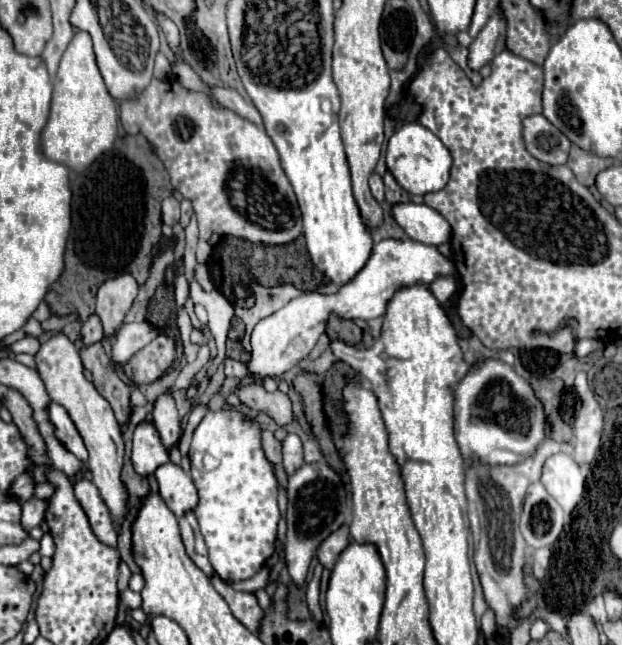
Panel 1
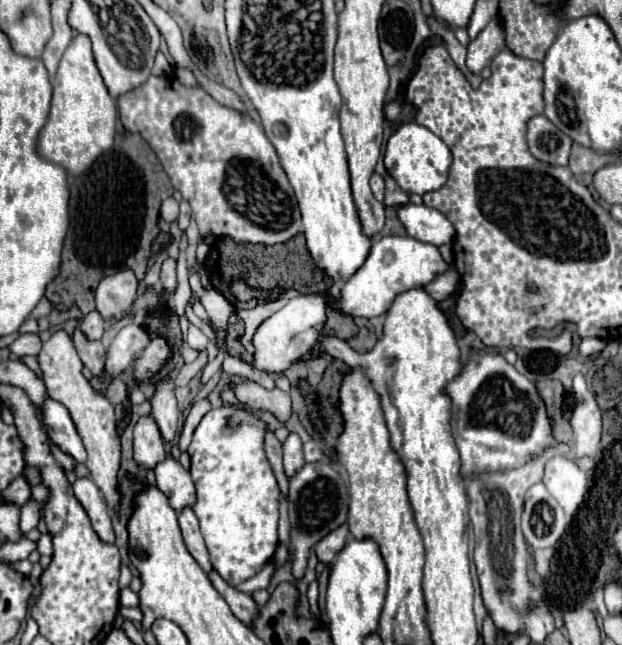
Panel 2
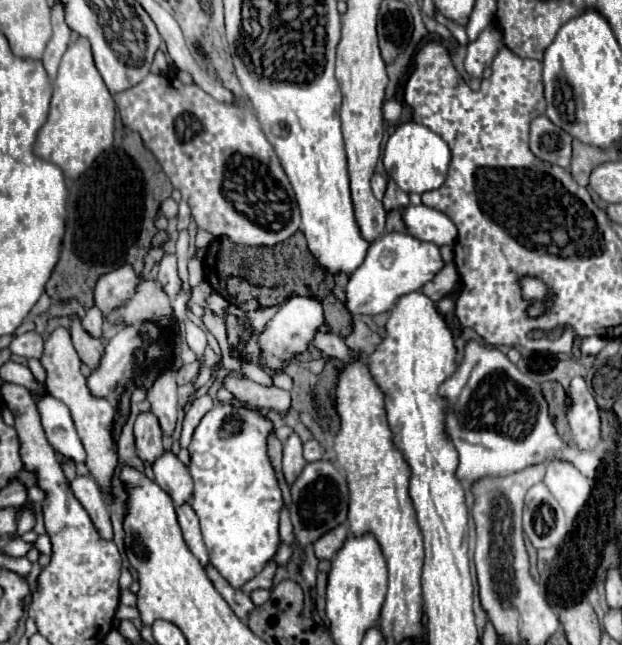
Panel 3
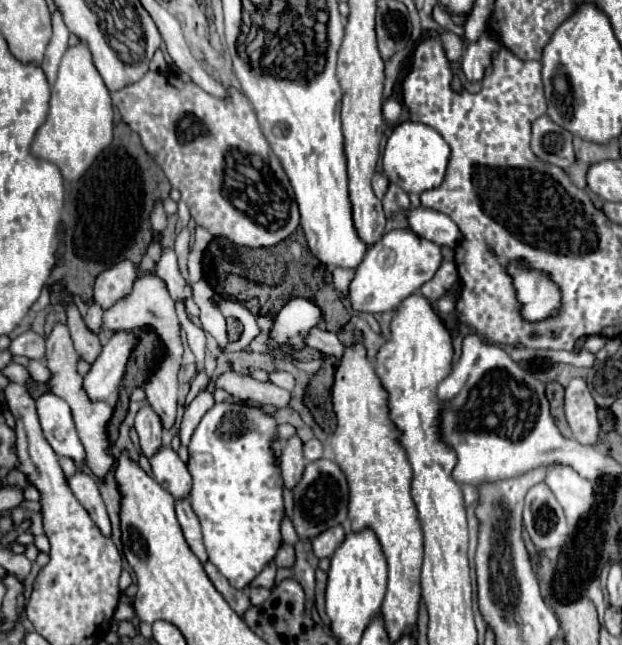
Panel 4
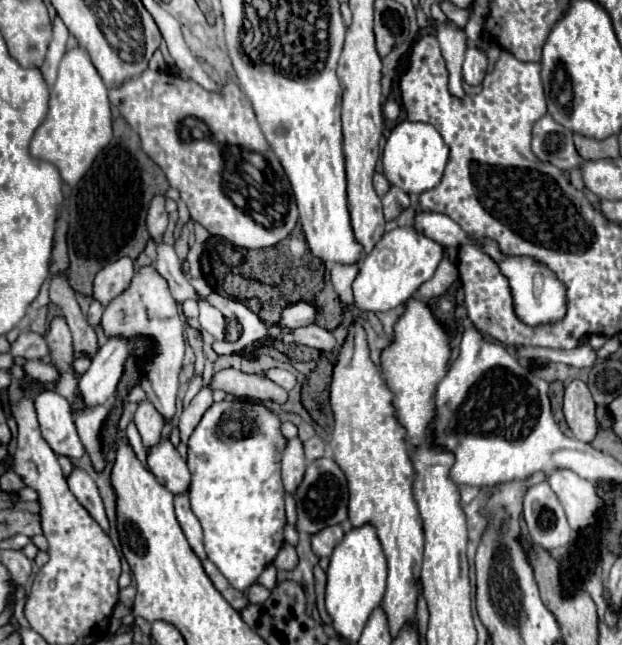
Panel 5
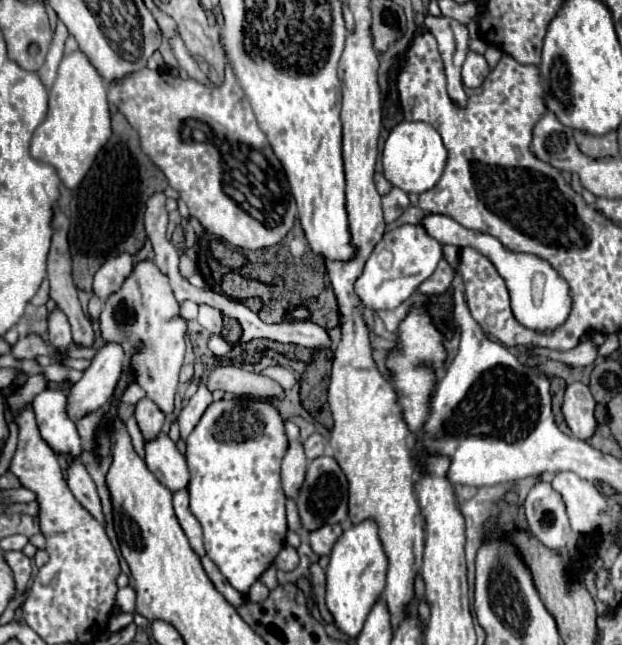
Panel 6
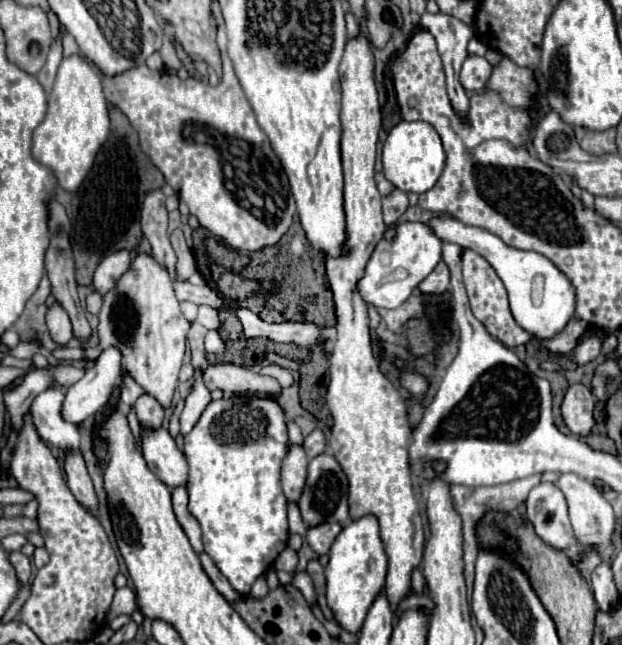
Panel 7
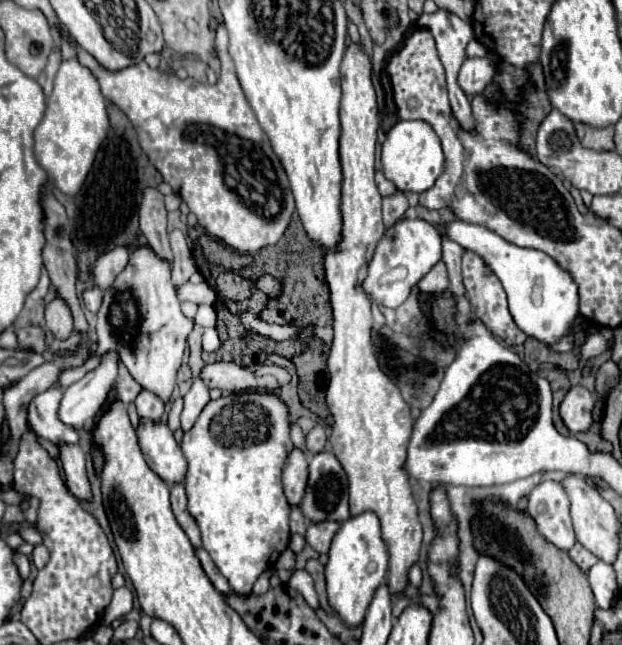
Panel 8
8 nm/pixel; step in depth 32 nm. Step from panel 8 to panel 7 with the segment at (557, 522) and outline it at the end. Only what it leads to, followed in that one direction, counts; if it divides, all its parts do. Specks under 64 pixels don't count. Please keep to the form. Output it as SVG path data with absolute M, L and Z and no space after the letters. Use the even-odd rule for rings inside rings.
M540 482L526 498L528 522L534 532L552 548L562 550L570 544L572 526L568 520L564 494L552 482Z

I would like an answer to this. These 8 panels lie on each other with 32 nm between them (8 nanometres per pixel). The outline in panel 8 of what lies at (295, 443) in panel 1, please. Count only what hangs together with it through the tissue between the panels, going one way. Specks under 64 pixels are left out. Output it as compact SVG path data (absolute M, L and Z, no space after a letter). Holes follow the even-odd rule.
M294 448L284 464L282 470L282 486L288 502L292 506L300 506L300 500L304 496L304 484L308 480L308 460L306 454L300 448Z

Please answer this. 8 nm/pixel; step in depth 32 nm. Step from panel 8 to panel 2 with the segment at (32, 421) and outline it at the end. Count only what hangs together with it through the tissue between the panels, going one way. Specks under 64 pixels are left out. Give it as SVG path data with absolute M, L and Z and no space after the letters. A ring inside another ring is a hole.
M46 400L42 406L42 414L44 414L44 424L48 426L50 440L84 464L86 448L82 444L82 438L78 436L78 430L74 428L74 422L68 410L56 400Z

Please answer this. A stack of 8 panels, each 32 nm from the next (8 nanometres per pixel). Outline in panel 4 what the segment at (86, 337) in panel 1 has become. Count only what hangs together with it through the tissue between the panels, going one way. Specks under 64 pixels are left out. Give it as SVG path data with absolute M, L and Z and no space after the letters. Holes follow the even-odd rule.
M92 304L88 308L88 314L84 318L84 324L86 324L86 328L90 332L94 332L94 334L100 332L100 328L102 328L102 308L98 304Z

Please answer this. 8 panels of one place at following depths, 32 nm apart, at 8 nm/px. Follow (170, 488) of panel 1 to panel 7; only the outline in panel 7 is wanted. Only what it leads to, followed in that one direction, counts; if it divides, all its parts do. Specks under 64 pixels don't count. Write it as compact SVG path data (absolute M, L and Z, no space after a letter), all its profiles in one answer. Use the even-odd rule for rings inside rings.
M158 428L154 432L142 430L142 454L148 468L168 486L178 488L188 482L188 464L184 454L178 450L176 442L168 430Z

